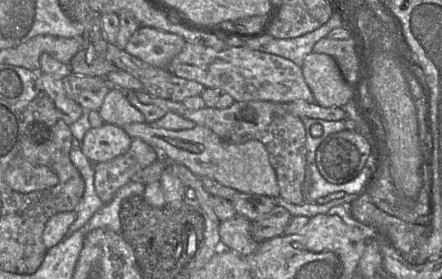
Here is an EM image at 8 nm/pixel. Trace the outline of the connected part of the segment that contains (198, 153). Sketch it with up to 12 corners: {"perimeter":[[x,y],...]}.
{"perimeter":[[126,124],[167,162],[238,192],[280,196],[266,148],[200,125]]}

